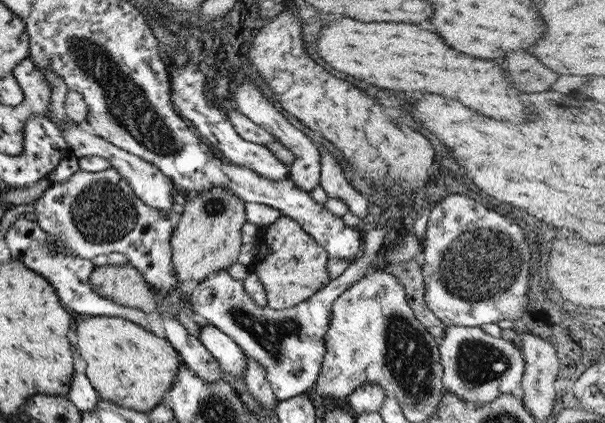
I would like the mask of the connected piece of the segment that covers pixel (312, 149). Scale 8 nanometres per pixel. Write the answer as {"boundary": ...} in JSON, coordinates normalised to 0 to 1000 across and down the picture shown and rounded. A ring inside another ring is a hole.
{"boundary":[[[400,182],[395,196],[383,199],[382,232],[390,241],[390,255],[412,279],[423,298],[430,298],[433,307],[440,307],[453,333],[466,340],[469,350],[483,359],[486,381],[473,392],[474,416],[489,440],[494,440],[493,449],[502,449],[509,456],[512,449],[526,440],[527,407],[529,407],[529,369],[522,345],[509,329],[496,307],[489,307],[473,279],[450,248],[450,241],[443,232],[433,227],[430,208],[413,189],[410,182]]]}

